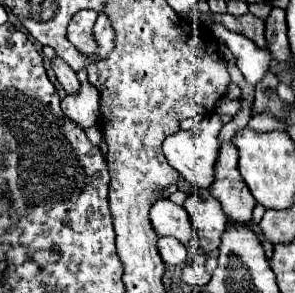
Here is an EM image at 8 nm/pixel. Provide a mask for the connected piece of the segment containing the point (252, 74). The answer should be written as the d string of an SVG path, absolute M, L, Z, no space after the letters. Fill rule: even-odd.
M220 23L212 25L212 33L214 33L216 39L222 39L228 45L228 49L232 51L232 55L236 59L236 65L242 71L248 85L256 85L266 75L268 65L270 65L268 51L258 49L254 45L254 41L248 41L240 33L230 33Z

